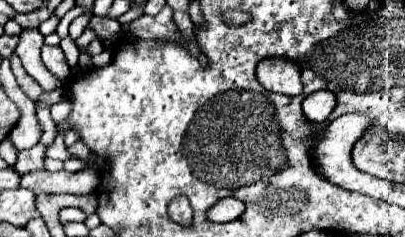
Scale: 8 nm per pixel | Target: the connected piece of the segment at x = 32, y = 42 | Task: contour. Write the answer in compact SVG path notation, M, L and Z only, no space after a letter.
M29 29L21 33L21 41L17 45L17 55L25 67L25 71L45 89L45 91L53 91L57 87L61 87L61 79L58 79L49 73L49 69L43 65L41 61L41 47L43 47L43 35L39 33L39 29Z

